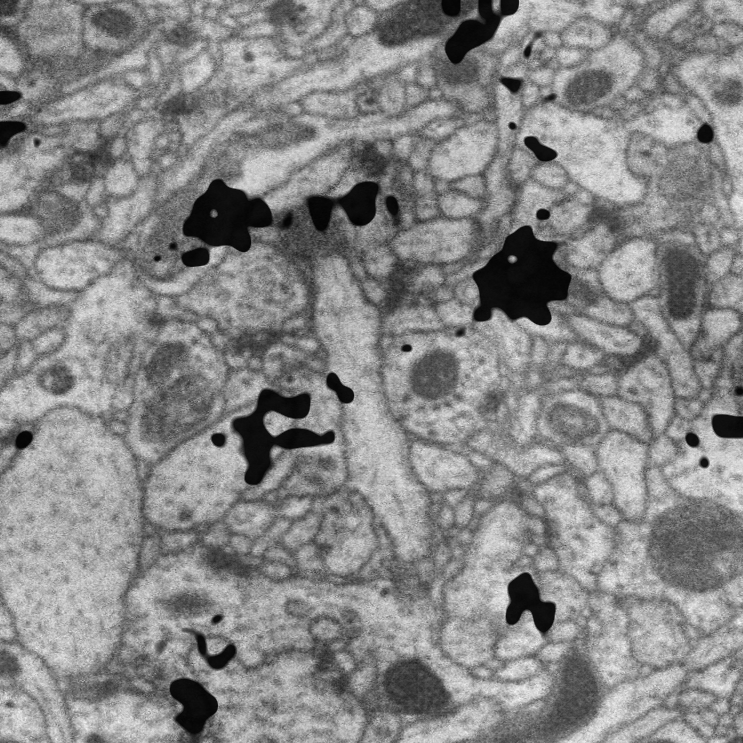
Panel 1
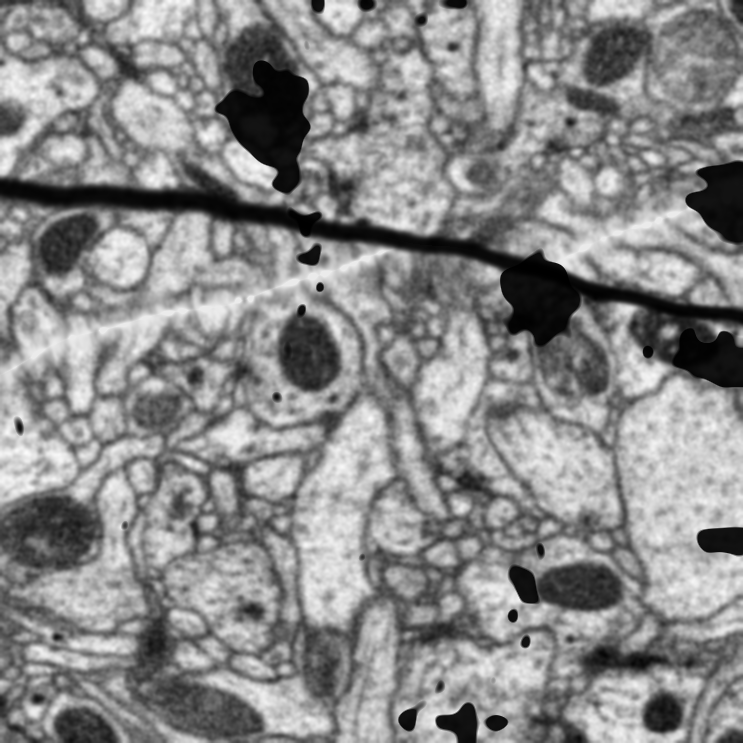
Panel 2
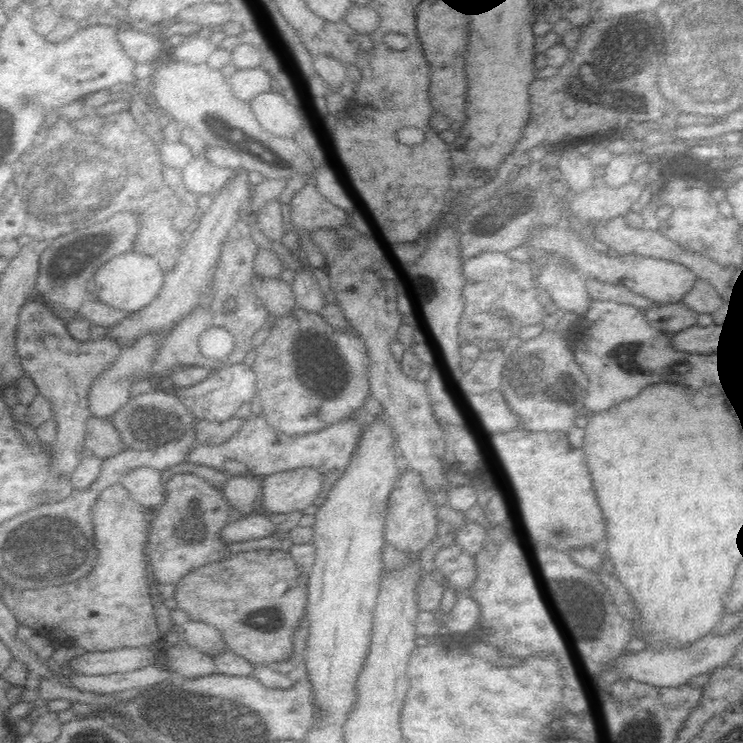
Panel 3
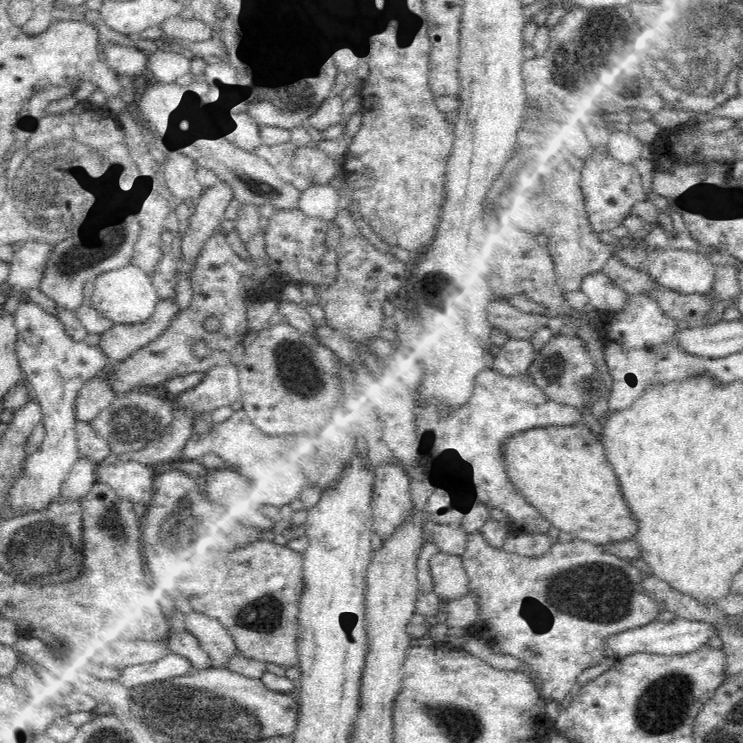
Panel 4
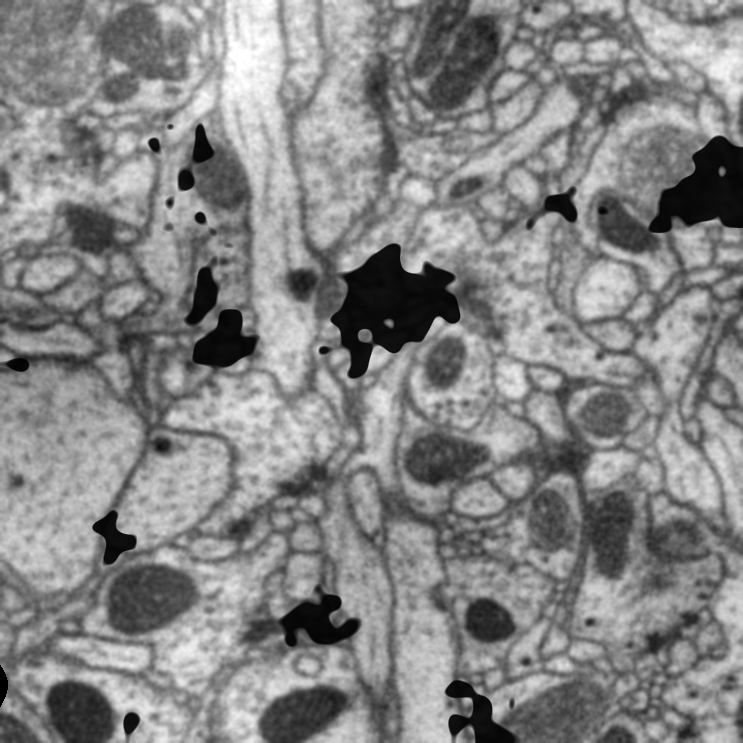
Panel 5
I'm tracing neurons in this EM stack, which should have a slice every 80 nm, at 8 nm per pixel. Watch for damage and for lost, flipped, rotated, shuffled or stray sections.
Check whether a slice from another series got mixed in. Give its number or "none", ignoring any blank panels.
none

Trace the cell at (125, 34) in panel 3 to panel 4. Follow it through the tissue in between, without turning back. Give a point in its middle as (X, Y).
(126, 61)

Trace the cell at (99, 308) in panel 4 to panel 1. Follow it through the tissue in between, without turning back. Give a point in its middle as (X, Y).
(633, 270)

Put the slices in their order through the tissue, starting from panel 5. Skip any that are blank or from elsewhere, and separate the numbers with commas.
5, 4, 3, 2, 1

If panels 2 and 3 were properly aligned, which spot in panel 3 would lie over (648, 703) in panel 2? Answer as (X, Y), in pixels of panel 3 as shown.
(620, 741)

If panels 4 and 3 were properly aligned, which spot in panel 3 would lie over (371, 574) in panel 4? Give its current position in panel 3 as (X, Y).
(380, 575)

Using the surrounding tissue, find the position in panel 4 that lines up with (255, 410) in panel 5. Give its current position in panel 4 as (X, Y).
(495, 407)

